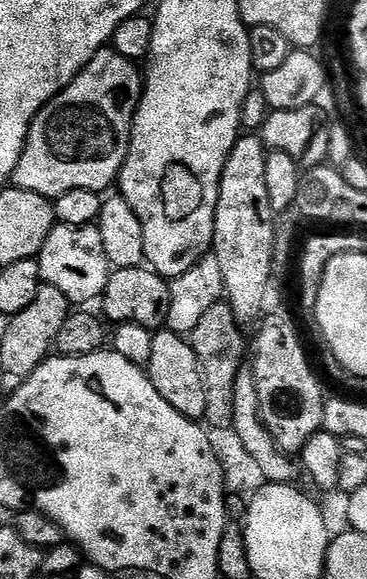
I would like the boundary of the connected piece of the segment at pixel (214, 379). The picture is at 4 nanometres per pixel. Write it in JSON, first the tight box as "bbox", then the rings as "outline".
{"bbox":[188,301,248,428],"outline":[[[223,301],[212,305],[208,313],[204,313],[200,325],[192,329],[188,341],[200,361],[202,370],[202,380],[204,381],[204,397],[207,403],[205,422],[211,428],[229,428],[234,421],[232,413],[232,393],[236,385],[236,377],[243,371],[244,363],[242,358],[248,355],[248,339],[242,336],[243,328],[240,326],[238,318],[232,313],[229,303]]]}

